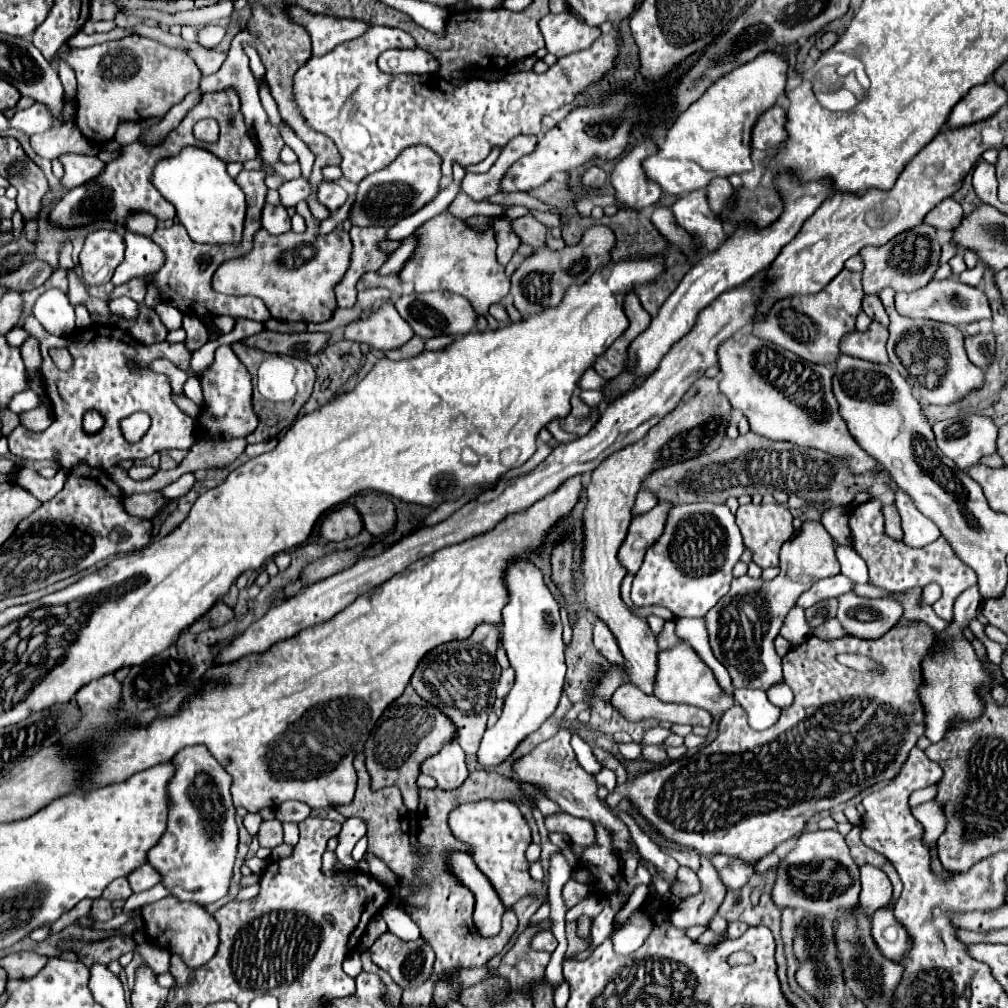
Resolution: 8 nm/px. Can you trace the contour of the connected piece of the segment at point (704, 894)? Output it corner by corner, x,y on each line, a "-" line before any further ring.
700,855
700,871
698,871
698,879
700,879
700,893
696,897
684,899
674,911
672,911
672,919
676,921
676,925
680,927
692,927
692,925
708,925
710,917
716,913
716,909
720,907
724,895
726,895
726,887
722,885
718,871
714,869
712,861
708,855

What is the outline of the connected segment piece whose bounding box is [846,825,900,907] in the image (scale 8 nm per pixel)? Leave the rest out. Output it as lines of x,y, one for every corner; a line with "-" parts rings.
854,825
852,831
846,835
846,843
848,843
848,847
850,847
852,859
854,859
858,865
870,863
870,865
882,869
882,871
890,877
890,881
892,881
892,885
894,885
894,899
890,901
890,907
892,907
894,901
896,901
896,897
898,897
898,893
900,893
900,889
898,889
898,875
896,875
896,869
892,867
892,863
890,863
888,859
884,859
884,855
880,855
880,853
874,851
874,849
868,849
868,847
862,843
860,833
862,833
862,827
860,827
860,825

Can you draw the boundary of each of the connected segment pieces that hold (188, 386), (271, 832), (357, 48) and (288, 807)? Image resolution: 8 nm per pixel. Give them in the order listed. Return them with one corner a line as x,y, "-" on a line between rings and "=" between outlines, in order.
191,376
184,385
184,394
201,408
205,408
205,400
197,377
=
272,819
272,821
262,821
260,825
260,831
258,831
258,841
260,841
260,847
270,847
274,849
276,845
282,843
282,823
278,819
=
618,25
608,35
602,35
592,47
570,53
562,59
558,59
546,73
536,75
534,71
522,71
522,73
508,73
500,79
486,81
486,79
466,79
460,85
452,85
450,81
442,79
438,73
434,75
414,75
414,73
402,73
402,75
388,75
382,73
376,65
376,59
382,51
390,47
406,47
416,49
416,41
404,33
402,29
394,27
370,27
364,37
358,37
356,41
346,41
344,45
338,45
332,53
326,53
322,57
310,57
292,77
294,81
294,101
298,109
302,109
302,117
306,123
316,129
318,133
324,133
330,137
341,155
340,168
342,178
337,183
348,194
357,191
358,185
364,177
390,165
406,147
412,145
428,145
442,157
442,175
444,181
452,179
452,165
458,163
462,169
484,161
494,147
504,147
512,137
520,133
540,133
540,119
542,115
552,113
554,109
572,103
574,95
582,91
588,83
602,79
602,75
612,69
616,53
618,53
=
286,801
282,803
278,809
276,809
276,817
286,823
286,821
294,821
294,823
300,823
304,817
308,817
310,811
304,803
296,803
296,801

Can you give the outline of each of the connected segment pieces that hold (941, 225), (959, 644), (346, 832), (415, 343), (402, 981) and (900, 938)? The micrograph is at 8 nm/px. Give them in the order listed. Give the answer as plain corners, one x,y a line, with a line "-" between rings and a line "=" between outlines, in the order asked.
944,199
942,203
938,203
926,217
924,223
936,227
936,229
946,229
952,231
956,229
956,225
960,225
960,221
964,219
962,207
960,203
956,203
954,199
=
978,587
966,589
954,603
954,621
938,633
938,645
932,647
924,659
922,659
922,681
918,687
918,699
924,707
924,735
932,741
938,743
944,733
950,729
950,723
956,719
976,719
982,713
982,703
980,697
976,697
974,689
978,685
988,685
990,687
990,677
984,673
974,647
970,641
964,637
964,629
970,625
972,619
980,613
982,597
978,593
=
358,817
346,819
338,835
338,846
335,850
338,861
348,868
356,868
357,862
351,856
356,843
366,835
366,825
=
412,337
406,345
402,345
400,349
394,349
394,351
388,351
386,355
388,355
388,359
394,359
394,361
400,361
400,359
410,359
410,357
416,357
416,355
420,355
422,351
424,351
424,343
426,343
426,339
422,339
422,337
=
382,933
370,947
372,961
390,973
400,989
416,989
432,975
432,949
422,941
402,941
392,933
=
880,907
872,915
872,937
880,951
892,961
904,961
912,949
908,929
894,917
894,911

